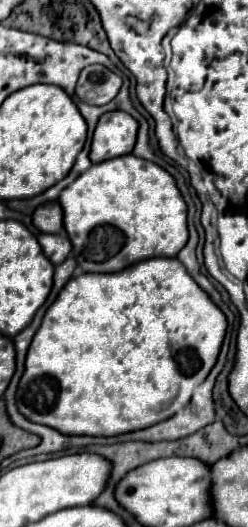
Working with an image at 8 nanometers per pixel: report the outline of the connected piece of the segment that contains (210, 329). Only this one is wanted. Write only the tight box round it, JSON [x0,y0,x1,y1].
[17,258,227,436]

